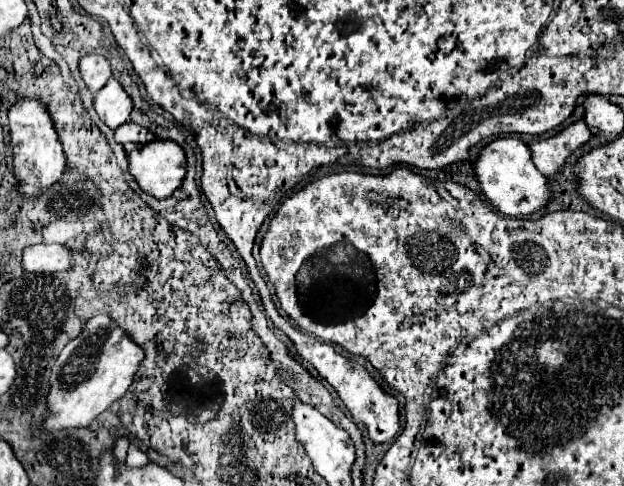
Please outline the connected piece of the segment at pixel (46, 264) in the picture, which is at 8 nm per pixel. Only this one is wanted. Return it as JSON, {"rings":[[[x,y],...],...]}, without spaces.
{"rings":[[[31,245],[23,249],[23,261],[25,271],[31,273],[55,273],[55,271],[67,271],[71,267],[71,257],[65,245]]]}

